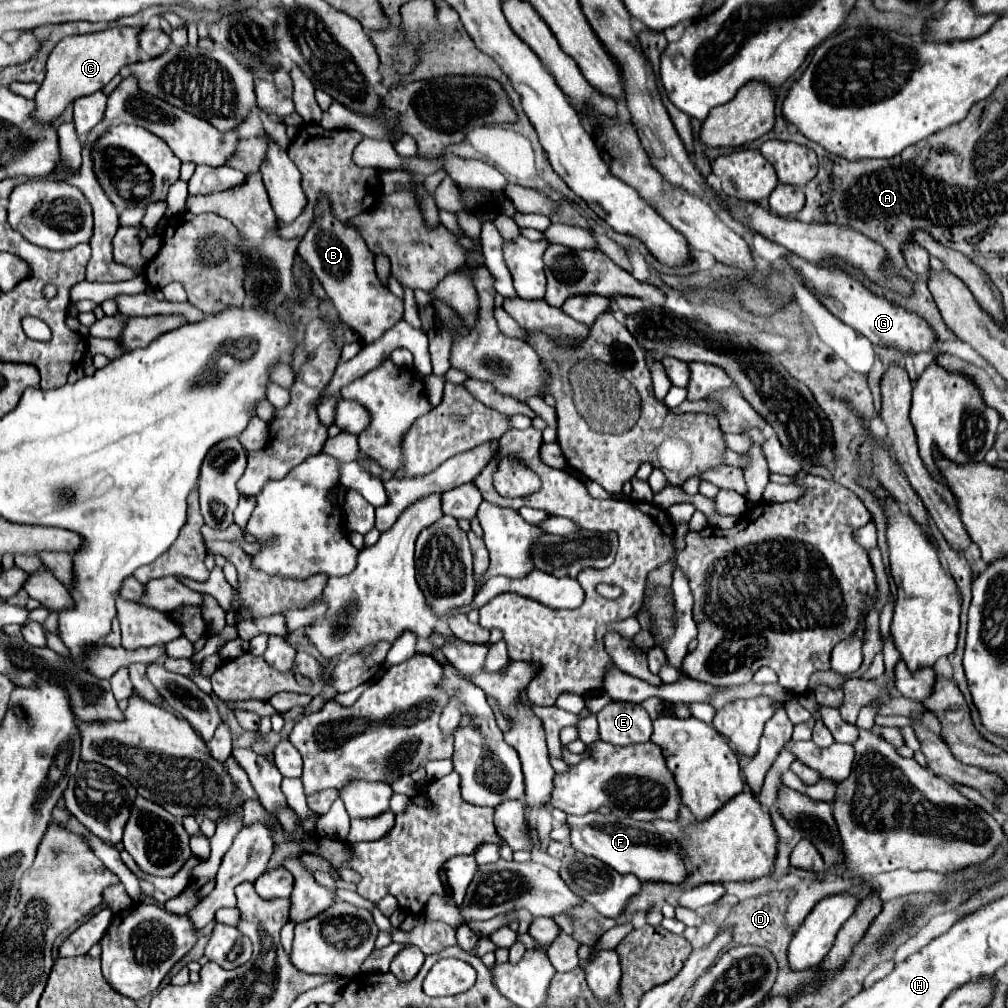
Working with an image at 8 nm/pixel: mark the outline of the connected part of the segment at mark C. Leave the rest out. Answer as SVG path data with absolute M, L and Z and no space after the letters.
M114 26L106 28L96 34L82 34L82 36L68 36L56 44L52 50L48 64L46 64L46 78L36 94L36 112L34 116L50 122L52 118L60 116L64 108L80 96L94 94L102 90L122 66L138 62L138 34L140 28L130 26Z

